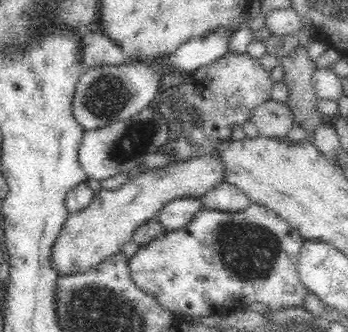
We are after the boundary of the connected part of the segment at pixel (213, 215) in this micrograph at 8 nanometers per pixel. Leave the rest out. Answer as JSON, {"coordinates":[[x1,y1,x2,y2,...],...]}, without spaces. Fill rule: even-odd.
{"coordinates":[[251,203,246,209,237,212,203,207,183,229,167,231,163,237,141,246,140,251,129,259,129,275,137,288,156,297,166,311,182,313,184,316,222,315,224,309,253,302,266,304,274,311,304,307,304,298,309,292,297,271,304,240,292,225,265,205]]}

